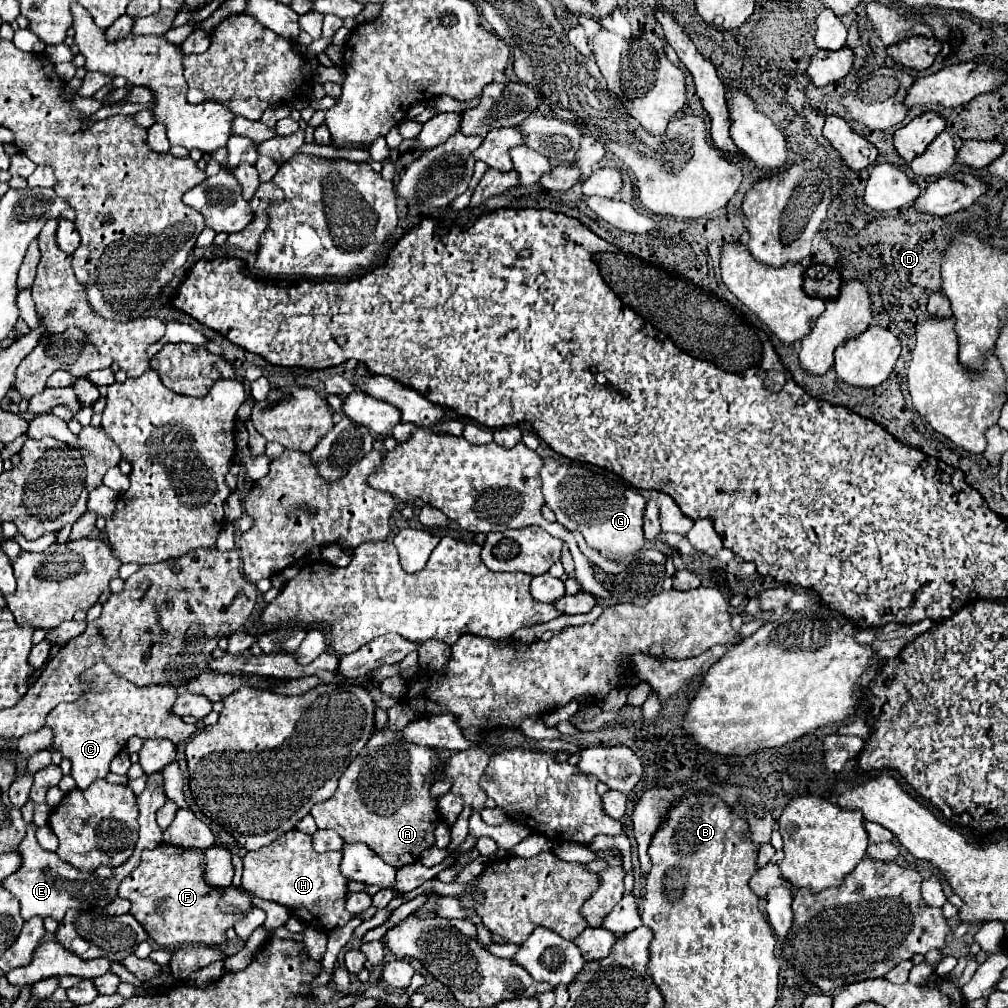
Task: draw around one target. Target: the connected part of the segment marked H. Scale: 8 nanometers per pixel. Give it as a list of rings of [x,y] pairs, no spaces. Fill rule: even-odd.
[[[288,831],[262,851],[250,851],[244,855],[242,887],[250,889],[256,897],[286,905],[298,919],[310,927],[330,931],[352,919],[346,911],[346,879],[340,873],[340,851],[316,853],[310,835],[300,831]]]

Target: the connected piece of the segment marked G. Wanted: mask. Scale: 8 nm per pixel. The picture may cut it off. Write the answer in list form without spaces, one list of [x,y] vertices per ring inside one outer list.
[[[542,459],[540,477],[546,505],[556,513],[556,521],[568,531],[580,531],[586,543],[600,551],[600,555],[620,561],[628,553],[636,553],[644,547],[646,537],[642,531],[642,519],[646,499],[634,491],[628,481],[602,467],[560,463],[556,459]]]

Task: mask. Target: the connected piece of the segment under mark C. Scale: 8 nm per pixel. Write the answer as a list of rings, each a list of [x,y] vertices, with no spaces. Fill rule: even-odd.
[[[104,663],[86,669],[80,679],[88,683],[84,695],[74,703],[58,705],[44,723],[54,733],[48,749],[58,751],[62,757],[70,759],[70,775],[74,777],[78,789],[88,789],[92,781],[106,779],[112,759],[134,735],[142,739],[170,739],[174,745],[178,745],[182,743],[180,735],[184,731],[188,731],[188,735],[192,731],[196,733],[196,725],[186,725],[178,715],[174,715],[172,705],[178,699],[178,693],[174,687],[170,687],[170,683],[138,687],[118,677],[112,667]]]

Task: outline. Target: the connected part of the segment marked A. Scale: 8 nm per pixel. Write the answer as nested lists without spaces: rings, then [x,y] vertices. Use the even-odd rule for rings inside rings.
[[[384,725],[380,731],[372,735],[368,745],[358,753],[358,757],[350,763],[350,767],[342,773],[340,785],[336,793],[316,803],[310,811],[314,815],[318,829],[332,829],[344,837],[346,843],[366,843],[374,853],[382,857],[384,863],[394,869],[402,869],[420,859],[420,853],[434,845],[434,829],[438,827],[438,799],[432,797],[430,787],[440,775],[440,757],[434,749],[414,745],[402,737],[400,731],[392,731]]]

